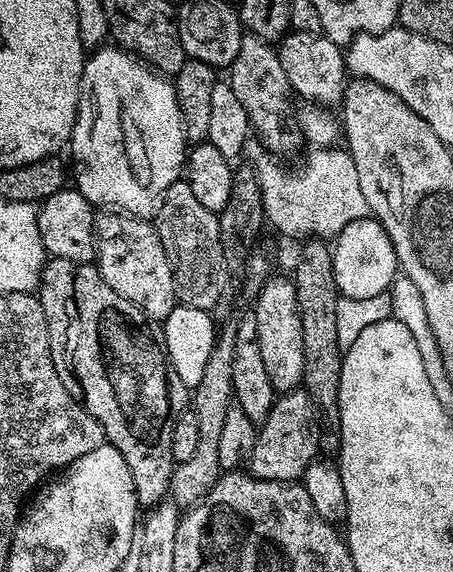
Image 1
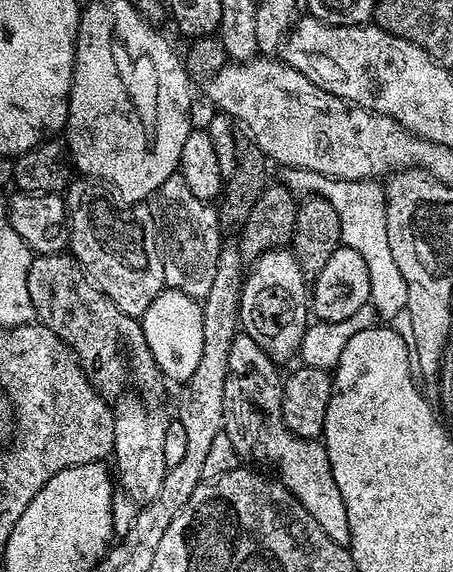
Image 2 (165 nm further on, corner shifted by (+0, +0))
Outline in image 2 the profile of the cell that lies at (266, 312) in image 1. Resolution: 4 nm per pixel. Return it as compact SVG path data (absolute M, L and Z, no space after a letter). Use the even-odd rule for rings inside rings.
M275 248L251 261L240 291L240 328L254 338L270 359L277 362L295 357L310 323L310 284L302 274L295 256L284 248Z

